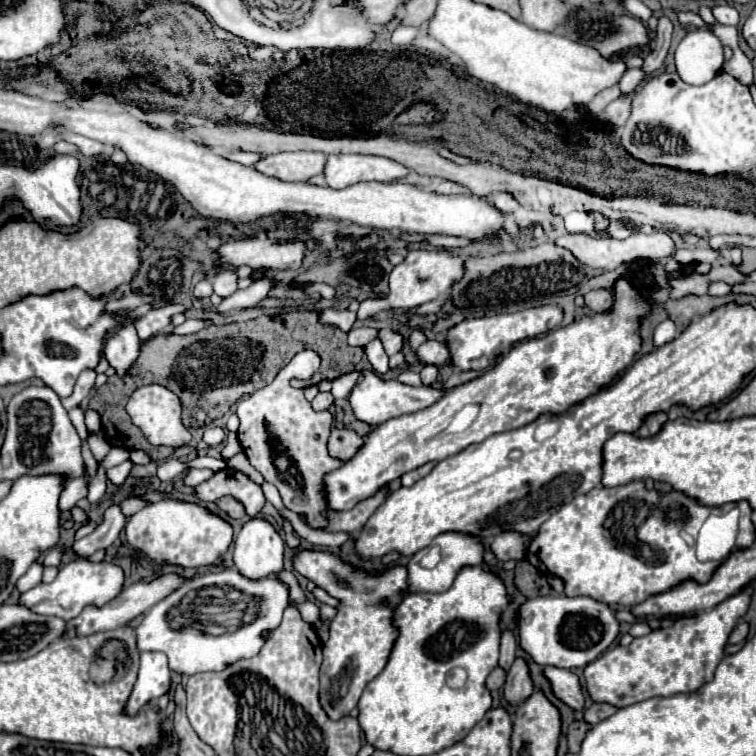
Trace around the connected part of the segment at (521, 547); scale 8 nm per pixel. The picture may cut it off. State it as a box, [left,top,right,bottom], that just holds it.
[492,531,528,561]

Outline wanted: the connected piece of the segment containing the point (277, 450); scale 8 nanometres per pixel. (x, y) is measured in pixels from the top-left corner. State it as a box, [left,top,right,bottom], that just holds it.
[238,349,390,533]

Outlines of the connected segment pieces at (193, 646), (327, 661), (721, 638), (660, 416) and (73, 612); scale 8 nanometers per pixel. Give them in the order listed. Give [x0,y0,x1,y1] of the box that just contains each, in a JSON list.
[[136,569,290,675],[292,549,408,719],[584,587,750,707],[636,413,668,437],[20,559,124,621]]

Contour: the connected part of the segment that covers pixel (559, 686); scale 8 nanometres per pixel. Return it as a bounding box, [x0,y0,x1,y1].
[544,667,586,711]

